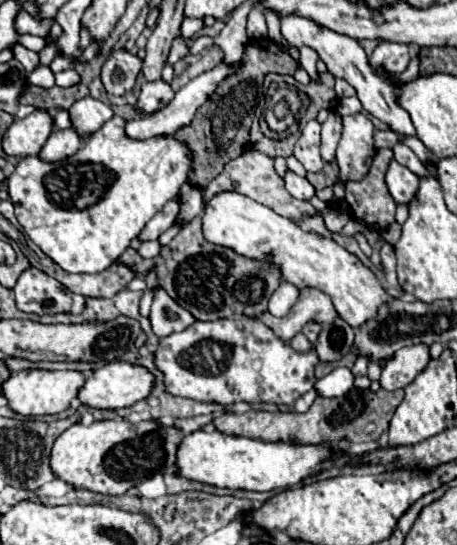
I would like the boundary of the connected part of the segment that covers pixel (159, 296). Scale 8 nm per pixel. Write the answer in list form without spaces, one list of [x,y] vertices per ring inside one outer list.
[[[150,272],[146,276],[148,290],[154,290],[154,302],[152,302],[152,312],[150,312],[152,332],[158,338],[164,338],[172,332],[182,332],[182,330],[190,328],[196,322],[196,318],[188,310],[178,306],[166,294],[166,290],[162,290],[162,286],[158,286],[158,282],[154,282],[154,276],[156,276],[154,272]]]

